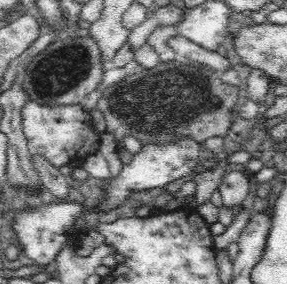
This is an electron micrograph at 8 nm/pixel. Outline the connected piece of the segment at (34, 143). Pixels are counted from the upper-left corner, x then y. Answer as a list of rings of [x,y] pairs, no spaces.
[[[28,100],[21,109],[20,127],[31,154],[42,156],[42,159],[58,168],[70,166],[76,160],[82,163],[96,155],[100,151],[100,135],[94,132],[90,114],[84,113],[80,105],[46,107]]]

